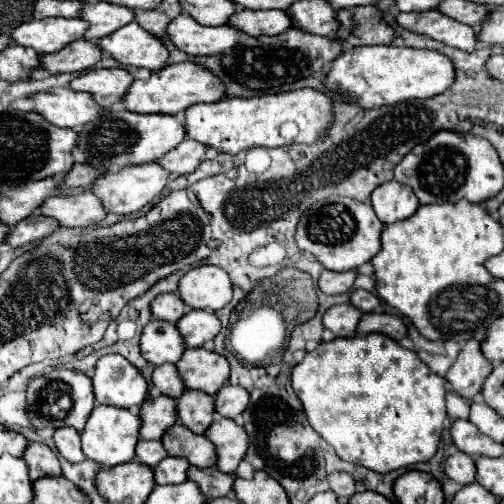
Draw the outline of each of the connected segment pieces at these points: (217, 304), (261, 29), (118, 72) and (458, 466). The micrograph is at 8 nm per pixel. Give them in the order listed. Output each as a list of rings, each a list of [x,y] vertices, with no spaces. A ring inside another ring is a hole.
[[[200,265],[180,279],[178,293],[188,307],[218,311],[232,299],[232,281],[224,269]]]
[[[238,9],[228,19],[228,25],[250,37],[260,37],[260,35],[280,35],[282,31],[292,27],[292,21],[286,11],[278,11],[278,9],[276,11]]]
[[[92,69],[72,79],[70,89],[90,93],[100,107],[112,107],[124,97],[132,81],[132,75],[124,69]]]
[[[458,451],[456,455],[448,457],[446,465],[444,465],[444,471],[446,475],[460,483],[460,485],[468,485],[468,483],[474,483],[476,481],[476,463],[474,463],[474,457]]]

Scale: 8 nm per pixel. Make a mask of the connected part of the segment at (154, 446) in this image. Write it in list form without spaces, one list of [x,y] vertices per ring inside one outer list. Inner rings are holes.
[[[138,441],[138,445],[136,445],[136,457],[138,457],[138,461],[154,467],[164,457],[168,457],[168,453],[166,453],[162,441]]]

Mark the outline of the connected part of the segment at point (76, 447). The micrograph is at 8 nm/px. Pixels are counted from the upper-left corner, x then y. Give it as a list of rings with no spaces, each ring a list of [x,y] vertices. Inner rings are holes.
[[[60,427],[54,433],[54,441],[58,451],[68,459],[68,461],[84,461],[86,455],[80,449],[80,433],[74,427]]]

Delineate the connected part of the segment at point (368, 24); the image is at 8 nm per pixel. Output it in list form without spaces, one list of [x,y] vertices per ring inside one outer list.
[[[374,5],[348,7],[336,13],[338,29],[334,37],[346,47],[354,45],[388,45],[394,39],[394,31],[382,21],[380,11]]]

